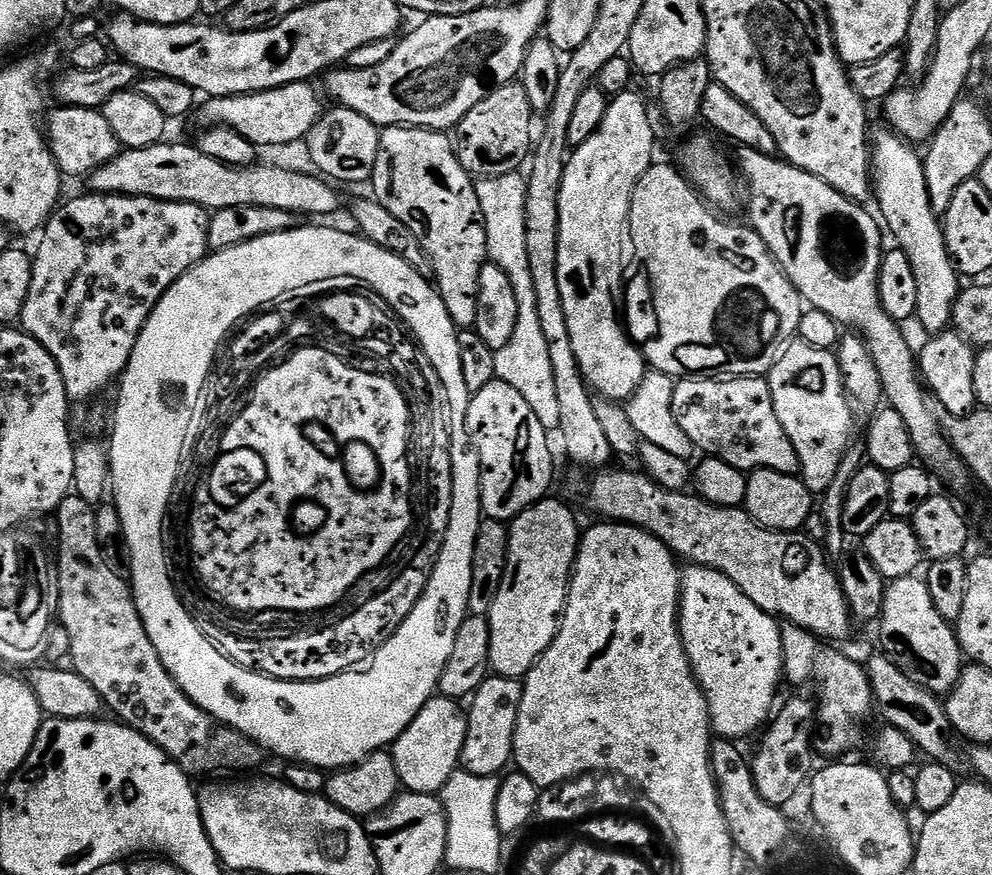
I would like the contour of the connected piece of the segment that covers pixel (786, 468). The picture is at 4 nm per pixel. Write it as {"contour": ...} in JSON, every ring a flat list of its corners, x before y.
{"contour":[[685,376,675,381,673,414,678,426,690,438,696,450,751,474,757,468,769,468,782,474,797,475,798,454,774,414,767,379,759,376,701,378]]}

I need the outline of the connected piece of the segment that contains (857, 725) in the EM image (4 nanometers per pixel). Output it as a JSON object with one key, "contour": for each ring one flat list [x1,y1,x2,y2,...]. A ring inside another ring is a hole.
{"contour":[[785,623,780,629,782,634,782,650,784,651,784,676,792,684,812,683,816,687,815,699,818,701,818,739,814,748,820,752,824,758,840,758,843,752,848,752,851,748,856,748,864,740,864,723,868,720,868,715,873,715,874,701,872,699,872,687,868,677,868,669,863,663,851,660,848,656,843,656,839,652,839,647,829,646,825,641,815,637,804,628,799,628,797,624]]}

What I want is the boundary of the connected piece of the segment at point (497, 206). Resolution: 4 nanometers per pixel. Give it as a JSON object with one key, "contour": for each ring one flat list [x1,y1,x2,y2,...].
{"contour":[[519,171,501,176,485,176,475,181,478,206,482,206,482,218,486,230,488,260,502,266,514,286,518,297,518,323,514,334,502,350,496,352,496,379,514,386,522,398,526,398,530,410,549,434,560,427,558,394,554,391,554,366,550,366,550,354,546,351,546,337,542,334,542,322,538,319,538,297,534,294,534,274,530,270,530,254,526,254,526,190,527,179]]}

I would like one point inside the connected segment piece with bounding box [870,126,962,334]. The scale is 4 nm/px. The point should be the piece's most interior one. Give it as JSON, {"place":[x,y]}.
{"place":[898,172]}

